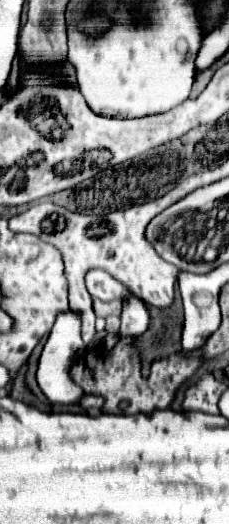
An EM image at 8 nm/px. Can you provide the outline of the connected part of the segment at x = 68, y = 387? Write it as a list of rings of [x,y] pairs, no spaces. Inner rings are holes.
[[[71,311],[61,313],[43,347],[43,353],[39,359],[39,369],[37,369],[37,383],[51,404],[77,403],[83,395],[83,389],[71,379],[71,365],[75,363],[77,357],[83,357],[83,353],[85,353],[79,331],[81,331],[79,317],[75,317],[75,313],[71,313]]]

